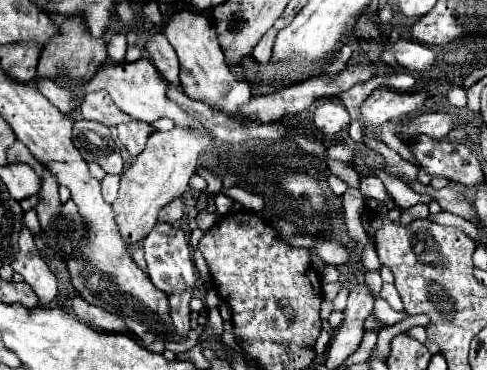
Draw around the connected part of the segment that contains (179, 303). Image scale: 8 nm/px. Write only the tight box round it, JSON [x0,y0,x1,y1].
[170,292,192,342]

